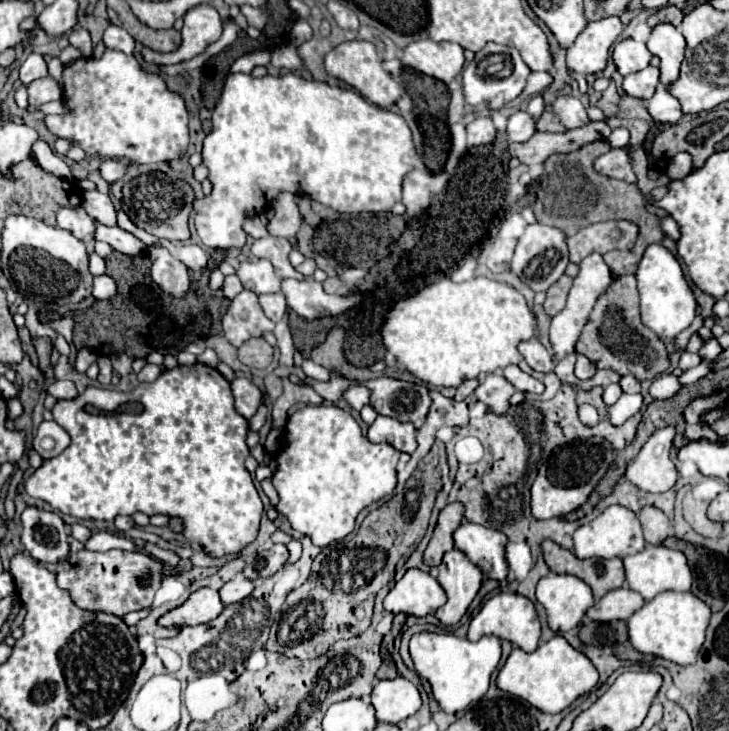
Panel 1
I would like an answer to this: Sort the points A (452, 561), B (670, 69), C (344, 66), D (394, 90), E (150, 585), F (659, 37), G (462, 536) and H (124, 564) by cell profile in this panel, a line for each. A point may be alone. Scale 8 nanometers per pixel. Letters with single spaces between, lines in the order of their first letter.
A
B F
C D
E H
G

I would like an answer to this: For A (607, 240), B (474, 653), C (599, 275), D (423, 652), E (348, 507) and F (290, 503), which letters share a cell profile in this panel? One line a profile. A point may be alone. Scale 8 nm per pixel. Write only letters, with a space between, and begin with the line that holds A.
A
B D
C
E F

